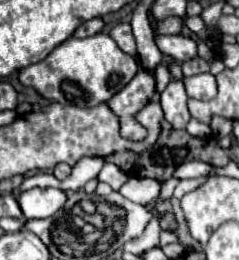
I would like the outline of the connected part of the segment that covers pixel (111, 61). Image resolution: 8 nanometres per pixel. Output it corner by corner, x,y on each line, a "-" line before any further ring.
100,32
90,38
68,38
66,42
56,46
44,60
22,68
18,80
22,86
34,88
46,100
84,108
86,104
96,106
100,102
108,102
134,78
136,72
136,58
124,54
108,34

